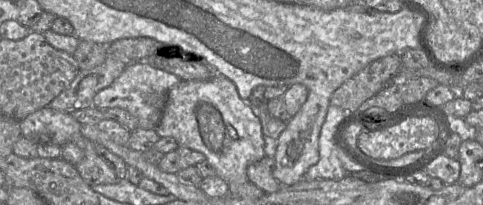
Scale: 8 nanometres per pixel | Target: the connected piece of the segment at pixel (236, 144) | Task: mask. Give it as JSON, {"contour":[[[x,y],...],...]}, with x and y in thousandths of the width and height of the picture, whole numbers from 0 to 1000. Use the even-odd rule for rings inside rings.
{"contour":[[[460,366],[424,395],[375,395],[354,429],[323,639],[331,673],[360,673],[371,712],[418,746],[470,898],[513,883],[511,815],[553,756],[530,537],[497,478],[487,410]]]}

